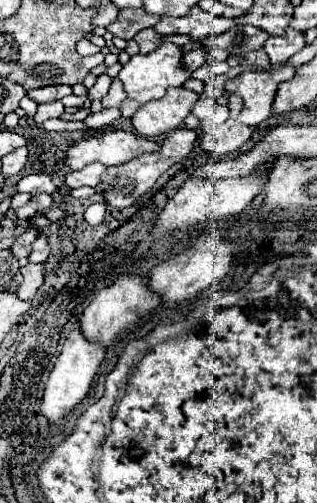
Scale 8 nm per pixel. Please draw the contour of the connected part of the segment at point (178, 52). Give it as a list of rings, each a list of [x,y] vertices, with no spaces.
[[[169,41],[167,43],[161,43],[149,55],[135,55],[135,57],[131,57],[129,63],[123,65],[123,69],[119,73],[119,81],[123,83],[123,89],[127,93],[125,101],[119,107],[121,115],[127,117],[127,119],[131,119],[131,115],[135,115],[135,111],[143,103],[151,101],[151,99],[163,97],[169,87],[181,87],[191,77],[191,71],[187,67],[183,67],[181,57],[183,57],[183,49],[177,47],[177,45],[173,45],[173,43],[169,43]]]

